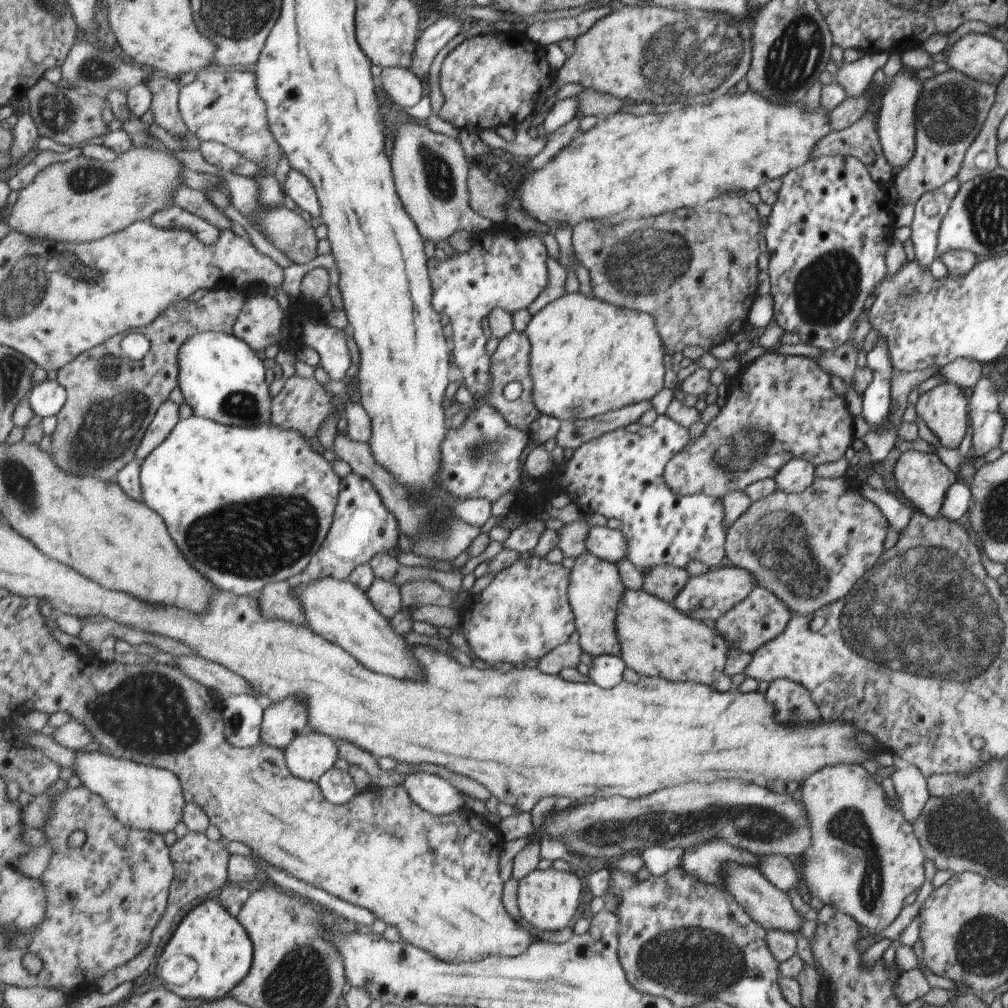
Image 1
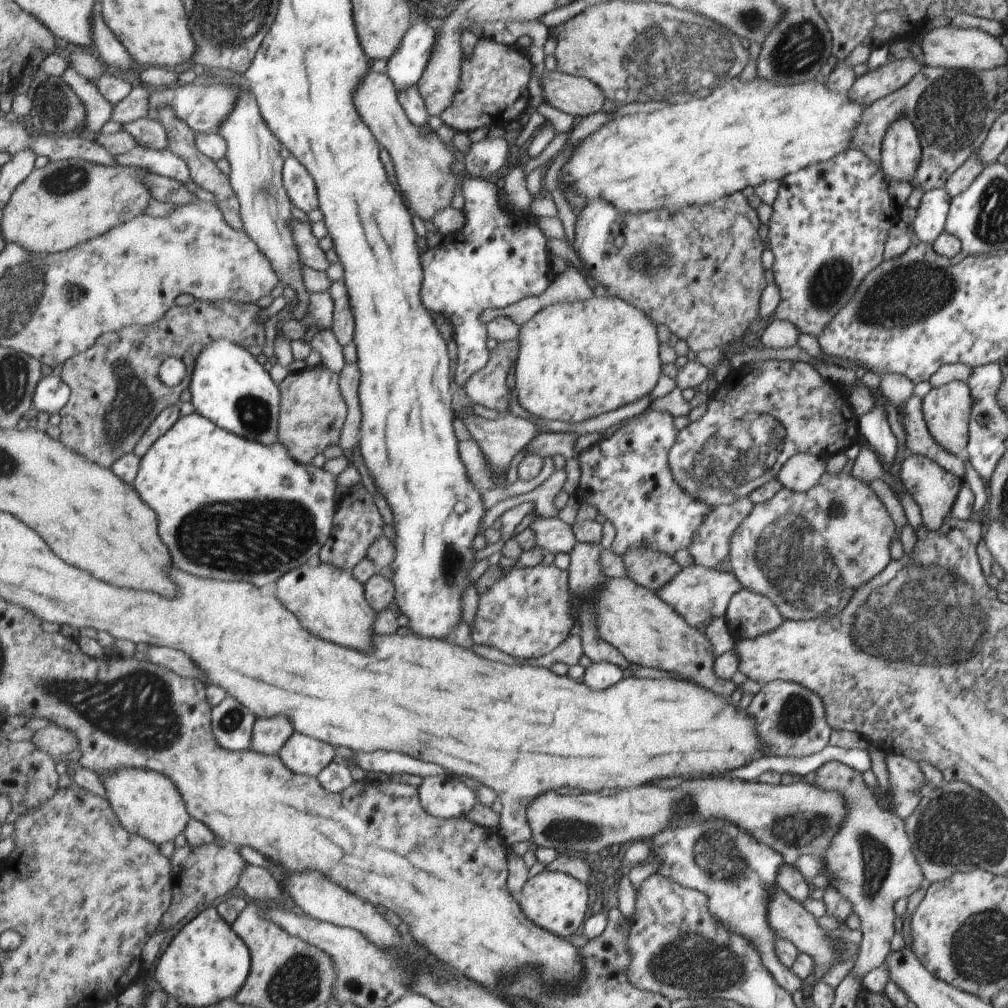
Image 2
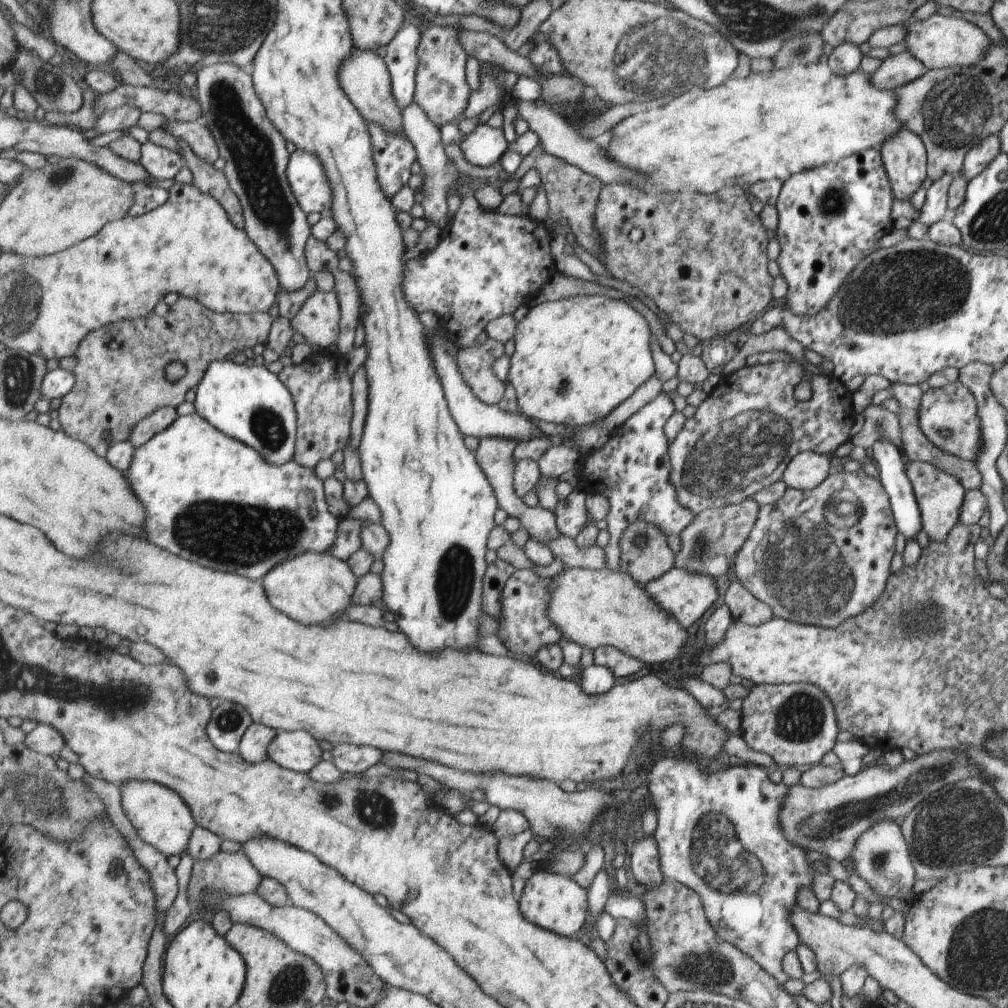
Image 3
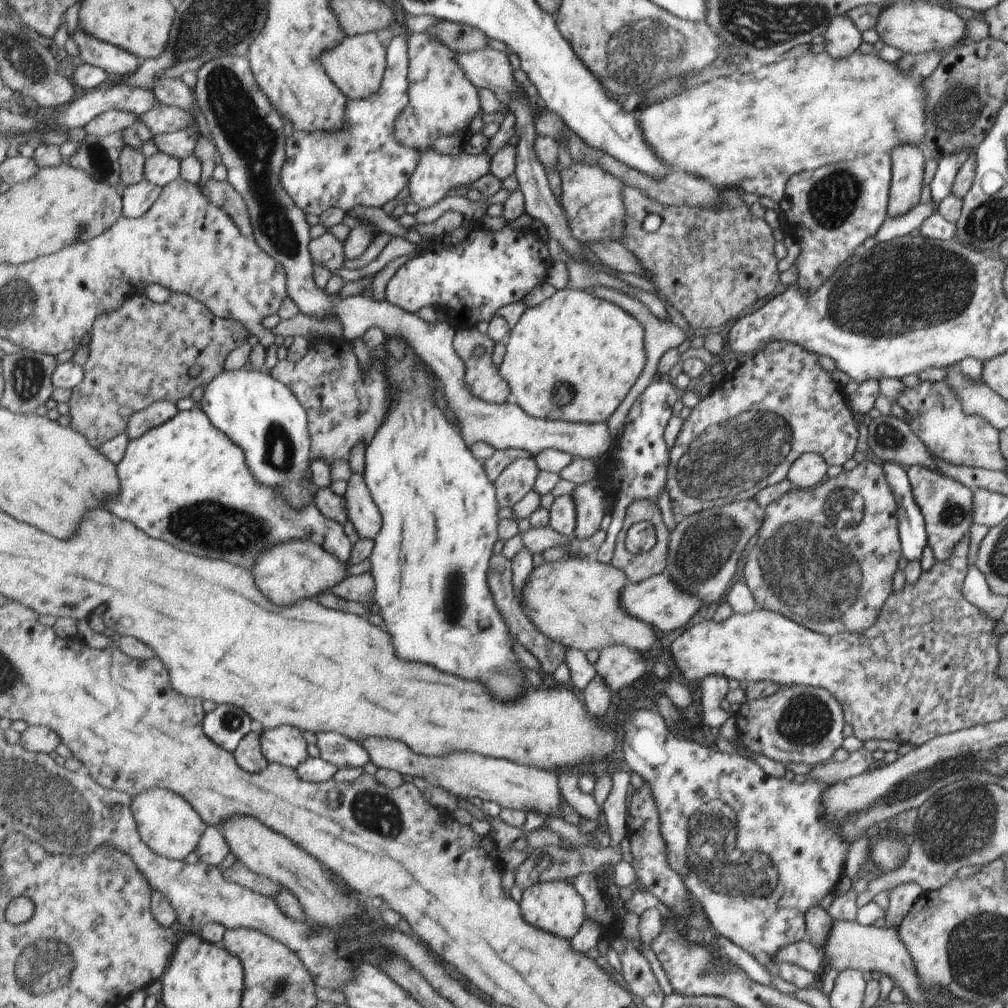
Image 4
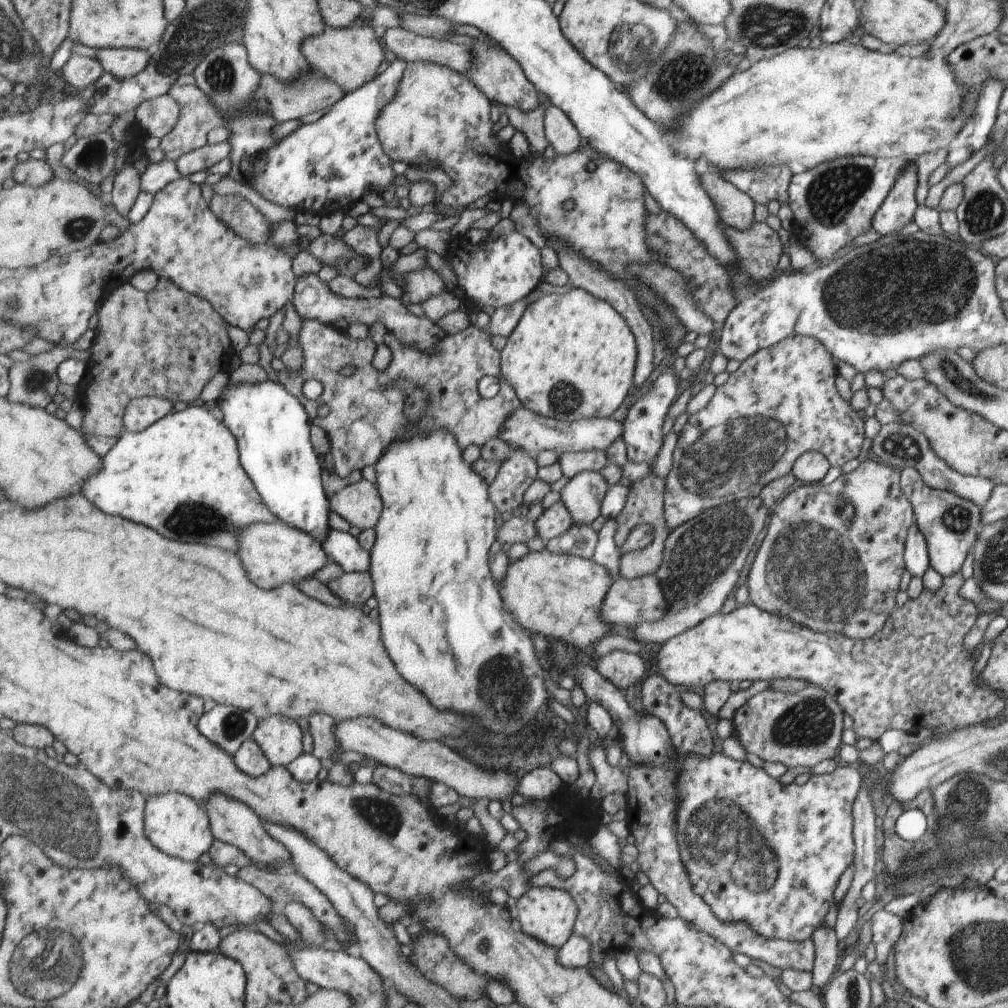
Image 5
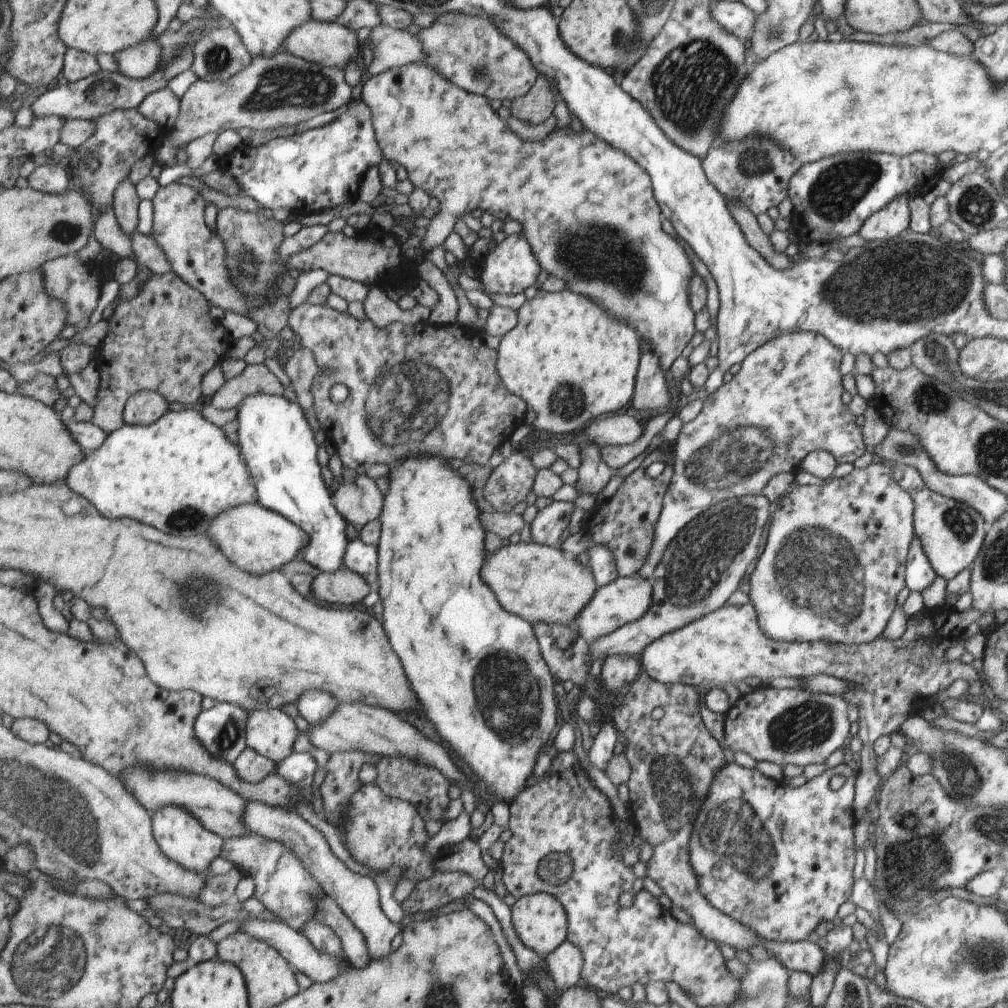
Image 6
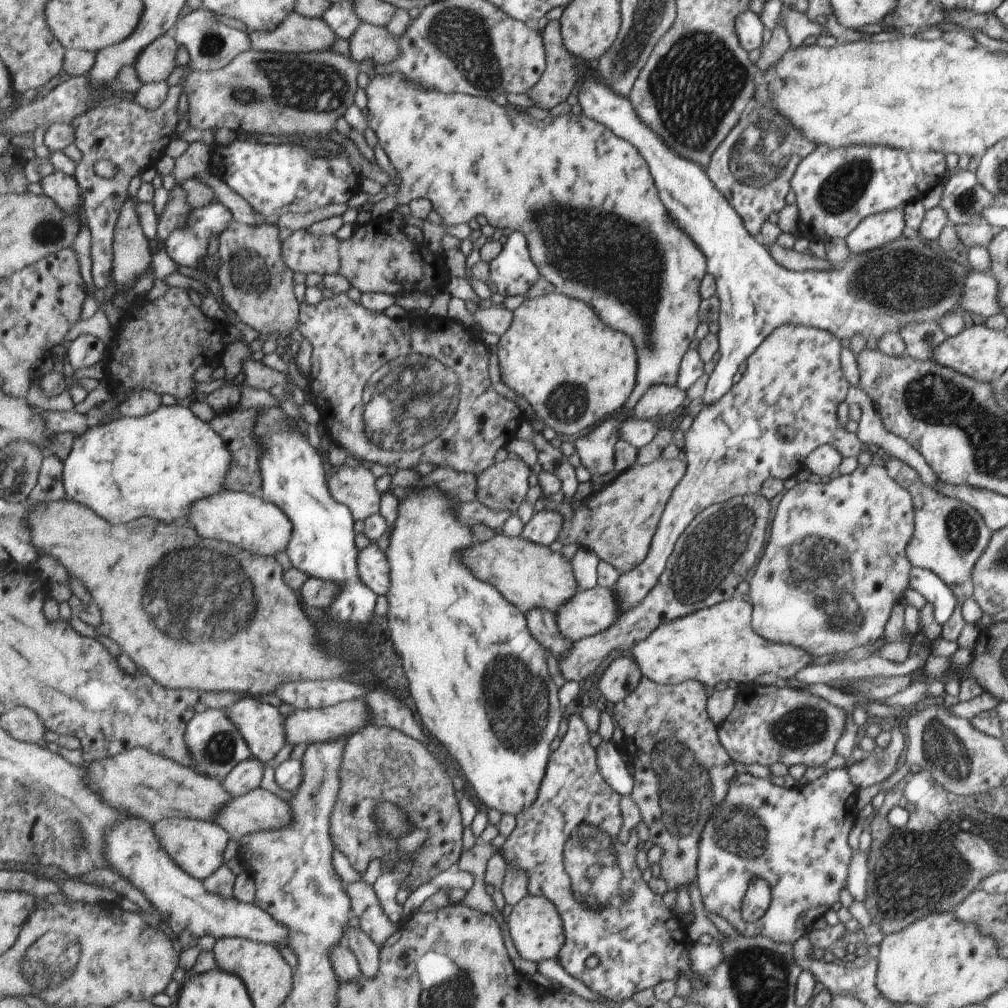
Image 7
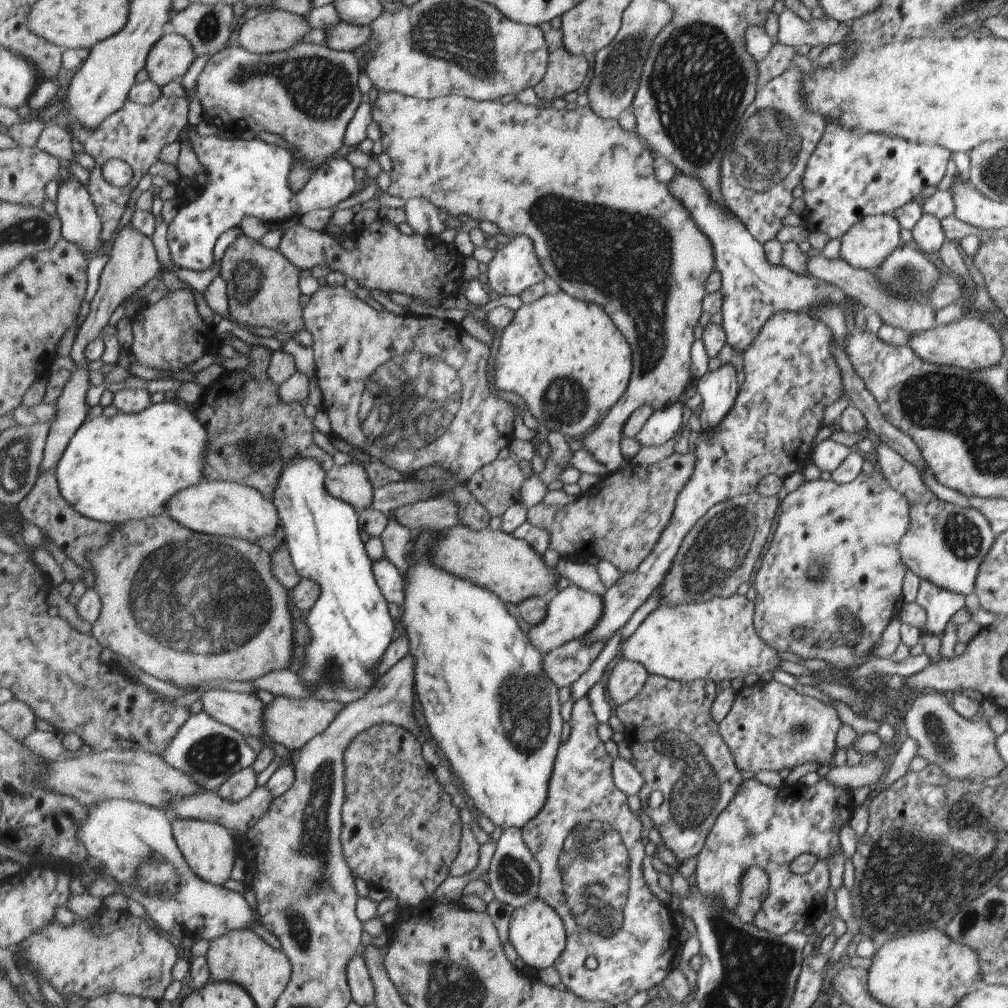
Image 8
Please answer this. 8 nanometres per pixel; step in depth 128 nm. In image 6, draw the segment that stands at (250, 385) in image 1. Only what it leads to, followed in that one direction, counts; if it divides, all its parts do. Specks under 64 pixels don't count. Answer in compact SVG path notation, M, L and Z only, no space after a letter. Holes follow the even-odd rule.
M257 393L246 396L238 404L237 410L238 444L256 486L258 503L269 510L281 513L309 533L310 543L304 548L299 558L317 568L321 573L332 573L339 570L345 566L344 558L350 541L345 534L347 532L345 523L348 522L337 510L336 504L333 504L333 497L331 498L331 494L323 482L323 474L321 474L323 470L317 460L319 446L317 446L317 440L313 436L313 430L311 430L307 418L305 418L303 408L297 401L291 402L282 394Z

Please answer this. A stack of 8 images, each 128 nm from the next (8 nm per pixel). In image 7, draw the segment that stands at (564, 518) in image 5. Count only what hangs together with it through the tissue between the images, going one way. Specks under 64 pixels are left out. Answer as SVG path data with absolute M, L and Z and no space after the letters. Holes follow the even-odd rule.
M541 509L531 515L522 526L520 536L544 547L550 547L559 530L561 530L561 514L556 511Z

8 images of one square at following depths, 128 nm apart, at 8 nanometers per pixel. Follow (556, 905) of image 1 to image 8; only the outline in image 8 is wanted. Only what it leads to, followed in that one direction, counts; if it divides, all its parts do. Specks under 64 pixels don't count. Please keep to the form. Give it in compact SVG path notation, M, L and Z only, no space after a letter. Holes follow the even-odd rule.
M535 898L525 906L512 909L508 920L508 941L527 967L535 971L551 967L567 946L567 938L561 916L545 901Z

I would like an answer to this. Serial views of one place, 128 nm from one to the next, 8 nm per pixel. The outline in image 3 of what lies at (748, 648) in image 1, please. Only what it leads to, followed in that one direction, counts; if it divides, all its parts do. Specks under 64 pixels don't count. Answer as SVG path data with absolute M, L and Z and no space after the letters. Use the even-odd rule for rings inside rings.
M730 578L730 584L723 592L723 602L734 622L750 627L757 627L774 617L772 610L756 599L736 578Z

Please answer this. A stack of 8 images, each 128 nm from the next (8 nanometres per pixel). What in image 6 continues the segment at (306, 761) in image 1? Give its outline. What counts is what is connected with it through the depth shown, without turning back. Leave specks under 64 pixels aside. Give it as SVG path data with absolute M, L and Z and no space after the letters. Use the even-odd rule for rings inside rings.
M281 709L251 711L248 720L248 746L275 764L293 754L299 728L291 716Z

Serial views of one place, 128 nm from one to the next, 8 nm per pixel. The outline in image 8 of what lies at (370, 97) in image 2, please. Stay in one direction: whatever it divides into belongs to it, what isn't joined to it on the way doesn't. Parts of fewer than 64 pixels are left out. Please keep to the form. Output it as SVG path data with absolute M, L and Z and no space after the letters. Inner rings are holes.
M273 8L243 22L236 42L252 53L288 51L303 43L311 29L307 18Z

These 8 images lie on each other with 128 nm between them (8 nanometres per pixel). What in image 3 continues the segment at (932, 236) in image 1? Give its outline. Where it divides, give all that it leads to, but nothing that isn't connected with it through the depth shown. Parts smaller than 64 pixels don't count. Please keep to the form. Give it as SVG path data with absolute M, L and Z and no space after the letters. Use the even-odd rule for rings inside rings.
M944 175L933 181L925 192L924 202L918 210L918 222L929 226L938 220L948 217L946 212L947 189L952 181L952 175Z

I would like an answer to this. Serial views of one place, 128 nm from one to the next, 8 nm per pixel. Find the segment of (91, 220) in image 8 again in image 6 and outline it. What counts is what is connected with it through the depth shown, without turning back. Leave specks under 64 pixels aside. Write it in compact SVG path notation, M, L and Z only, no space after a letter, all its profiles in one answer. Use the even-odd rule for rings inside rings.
M65 163L41 164L27 177L28 184L44 193L64 193L69 188L72 172Z

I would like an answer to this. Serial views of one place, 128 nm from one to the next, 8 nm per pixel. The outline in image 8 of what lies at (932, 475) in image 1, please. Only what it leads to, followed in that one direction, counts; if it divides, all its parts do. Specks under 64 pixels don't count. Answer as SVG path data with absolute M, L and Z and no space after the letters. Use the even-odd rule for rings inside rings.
M880 442L873 452L876 453L881 472L888 480L891 488L908 497L912 504L910 507L910 519L912 522L908 524L908 530L900 540L900 557L904 561L905 566L919 579L928 580L942 589L953 591L963 596L973 592L979 563L987 554L995 538L991 526L988 524L988 519L973 507L962 507L961 505L954 505L946 500L941 500L932 489L929 489L924 482L921 482L922 478L919 478L915 466L905 462L897 452L889 450L883 443Z

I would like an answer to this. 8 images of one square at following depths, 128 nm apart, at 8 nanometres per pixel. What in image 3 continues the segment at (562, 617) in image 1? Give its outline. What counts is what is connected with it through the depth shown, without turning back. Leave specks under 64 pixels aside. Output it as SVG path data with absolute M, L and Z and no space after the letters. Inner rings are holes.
M514 569L505 581L498 598L500 615L496 637L509 653L535 656L540 648L551 647L561 638L560 630L552 624L547 614L550 602L548 587L551 582L551 578L539 577L531 569Z

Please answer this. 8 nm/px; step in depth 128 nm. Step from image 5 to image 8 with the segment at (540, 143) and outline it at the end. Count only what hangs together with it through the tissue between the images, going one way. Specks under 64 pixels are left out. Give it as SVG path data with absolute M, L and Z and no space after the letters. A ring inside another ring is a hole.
M551 27L544 35L549 49L548 72L532 89L541 101L551 103L567 92L577 90L589 66L583 55L574 55L564 49L560 28Z

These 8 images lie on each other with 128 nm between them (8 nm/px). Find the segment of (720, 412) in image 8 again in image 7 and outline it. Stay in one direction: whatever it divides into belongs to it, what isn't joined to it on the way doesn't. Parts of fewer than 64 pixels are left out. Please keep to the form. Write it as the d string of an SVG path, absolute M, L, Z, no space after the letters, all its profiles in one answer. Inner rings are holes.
M594 74L585 77L577 92L577 102L581 114L604 125L615 136L629 141L637 152L644 157L651 173L657 192L661 192L661 204L669 208L668 216L673 216L677 228L683 228L689 234L693 244L703 253L707 261L707 272L713 276L719 300L718 313L718 352L719 358L710 374L702 394L705 405L715 403L733 385L733 374L737 372L739 364L747 359L761 342L770 333L782 325L805 325L822 331L830 332L839 340L849 340L853 336L862 336L864 339L875 338L878 341L886 333L897 333L901 327L909 323L920 323L925 320L938 323L947 313L964 310L957 304L961 298L961 284L967 270L963 266L943 255L937 248L933 250L929 244L919 236L892 240L858 255L850 254L840 266L828 269L811 269L793 271L783 268L768 255L767 248L759 239L747 231L736 209L727 201L727 198L717 190L705 168L697 161L692 161L678 155L669 148L661 136L649 125L646 125L638 116L628 97L622 97L612 91L603 81Z

